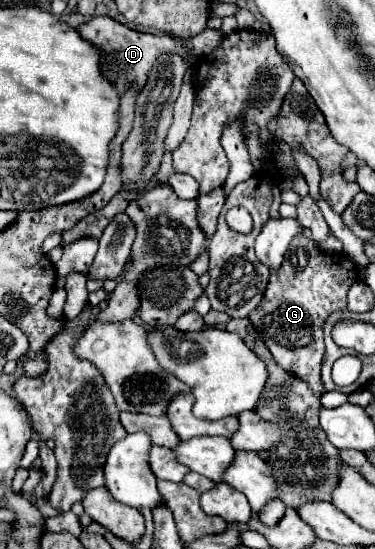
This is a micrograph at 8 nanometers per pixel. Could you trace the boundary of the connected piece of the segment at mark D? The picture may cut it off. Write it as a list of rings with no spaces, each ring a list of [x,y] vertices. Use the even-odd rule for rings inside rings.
[[[96,16],[90,22],[82,24],[80,34],[86,40],[92,40],[92,44],[96,44],[98,48],[102,48],[102,66],[104,66],[104,74],[108,76],[108,80],[118,88],[120,94],[124,94],[132,82],[136,82],[138,86],[144,86],[152,66],[156,64],[156,60],[160,58],[160,54],[178,54],[184,57],[185,54],[196,59],[204,54],[209,54],[220,45],[224,34],[222,30],[210,30],[206,28],[204,32],[188,38],[186,42],[180,43],[178,38],[172,38],[170,34],[144,34],[144,32],[136,32],[108,16]]]

